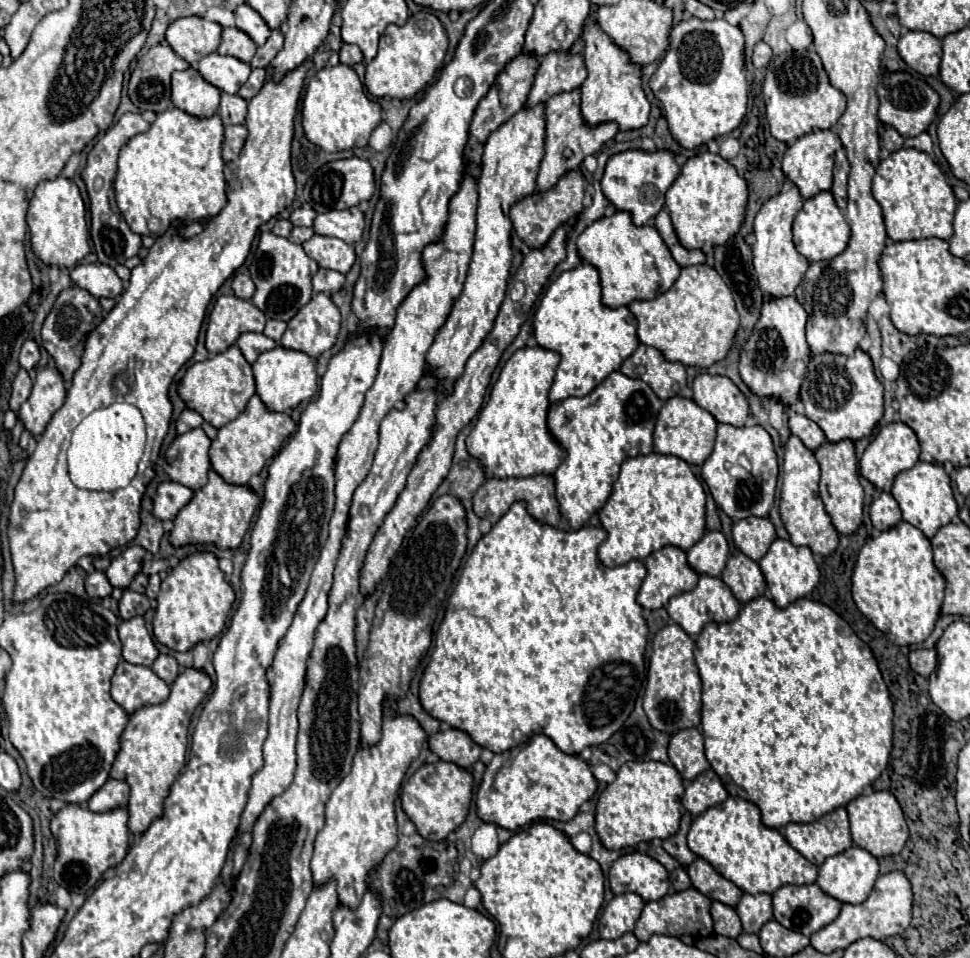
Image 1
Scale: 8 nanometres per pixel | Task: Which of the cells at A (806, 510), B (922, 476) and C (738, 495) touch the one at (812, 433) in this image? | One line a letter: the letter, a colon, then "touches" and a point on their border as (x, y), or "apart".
A: touches (802, 443)
B: apart
C: apart

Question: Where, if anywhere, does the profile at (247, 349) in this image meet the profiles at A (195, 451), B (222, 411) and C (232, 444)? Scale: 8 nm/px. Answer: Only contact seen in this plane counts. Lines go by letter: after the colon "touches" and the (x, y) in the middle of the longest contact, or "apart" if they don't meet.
A: apart
B: touches (242, 354)
C: apart

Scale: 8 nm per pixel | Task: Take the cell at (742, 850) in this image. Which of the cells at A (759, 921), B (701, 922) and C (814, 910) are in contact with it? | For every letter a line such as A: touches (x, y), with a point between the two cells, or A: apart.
A: touches (757, 893)
B: apart
C: touches (793, 884)

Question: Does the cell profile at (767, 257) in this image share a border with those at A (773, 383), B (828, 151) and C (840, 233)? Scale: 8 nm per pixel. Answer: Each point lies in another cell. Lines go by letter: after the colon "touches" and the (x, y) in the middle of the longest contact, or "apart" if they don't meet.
A: touches (780, 296)
B: touches (797, 190)
C: touches (792, 236)

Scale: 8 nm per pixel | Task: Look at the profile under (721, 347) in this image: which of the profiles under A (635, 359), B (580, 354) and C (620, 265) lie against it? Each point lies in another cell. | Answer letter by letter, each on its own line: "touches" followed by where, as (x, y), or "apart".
A: touches (663, 355)
B: touches (636, 324)
C: touches (647, 300)

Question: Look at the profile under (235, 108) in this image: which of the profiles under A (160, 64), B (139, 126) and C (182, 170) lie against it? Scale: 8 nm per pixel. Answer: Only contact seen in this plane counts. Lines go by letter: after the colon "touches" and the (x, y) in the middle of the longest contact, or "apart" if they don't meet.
A: apart
B: apart
C: touches (220, 119)

